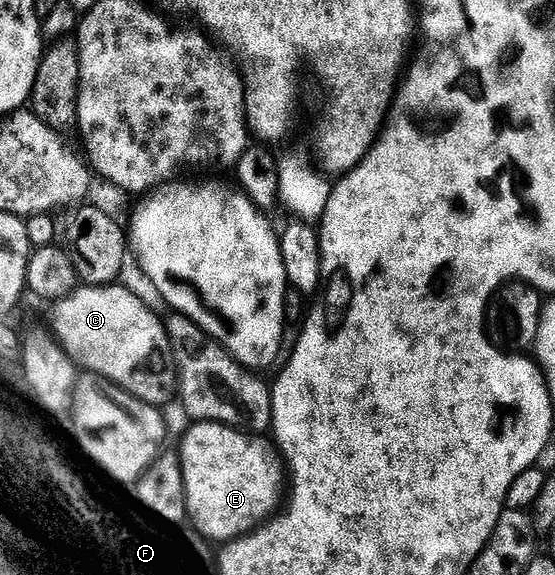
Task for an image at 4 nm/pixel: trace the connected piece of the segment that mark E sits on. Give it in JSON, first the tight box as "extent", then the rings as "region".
{"extent":[180,421,284,543],"region":[[[200,421],[189,427],[191,429],[187,433],[181,434],[180,454],[187,511],[198,533],[203,538],[211,537],[214,541],[229,543],[259,528],[279,508],[278,500],[284,497],[284,461],[277,448],[269,440],[266,442],[265,436],[251,435],[230,425],[217,425],[215,421]]]}

